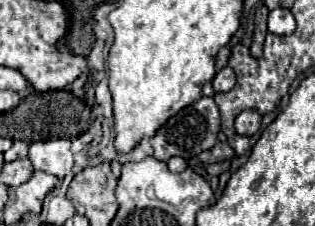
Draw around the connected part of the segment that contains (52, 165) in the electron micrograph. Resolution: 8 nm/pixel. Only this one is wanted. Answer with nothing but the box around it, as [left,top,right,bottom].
[29,139,73,178]

